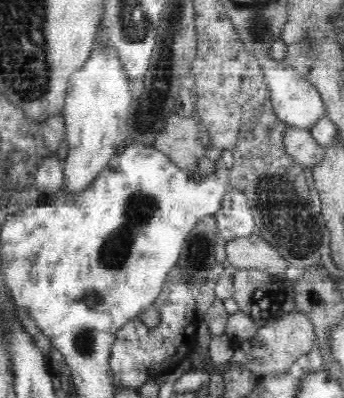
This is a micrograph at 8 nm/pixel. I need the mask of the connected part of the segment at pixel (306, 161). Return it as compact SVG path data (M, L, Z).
M289 126L284 133L284 148L295 161L307 170L318 164L324 148L315 141L309 129Z

